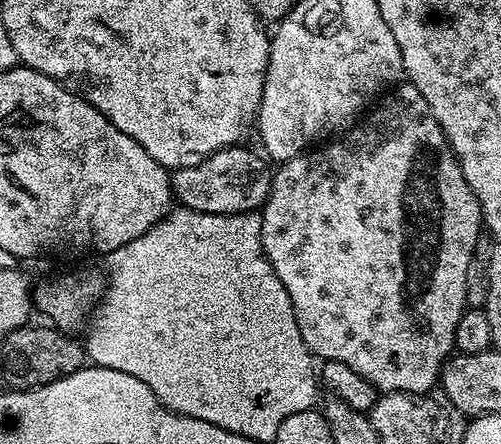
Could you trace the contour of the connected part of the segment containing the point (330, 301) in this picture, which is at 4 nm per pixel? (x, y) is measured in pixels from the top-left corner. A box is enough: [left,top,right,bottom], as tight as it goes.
[260,83,484,394]

